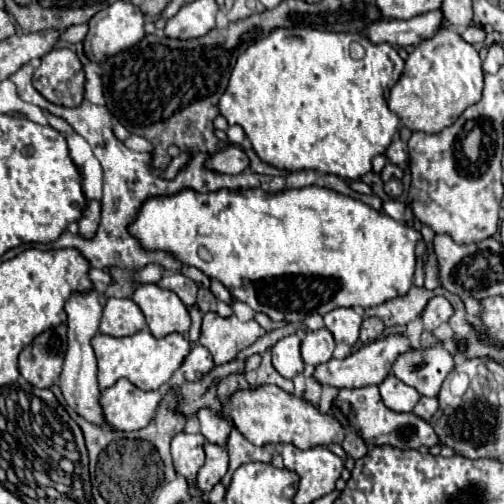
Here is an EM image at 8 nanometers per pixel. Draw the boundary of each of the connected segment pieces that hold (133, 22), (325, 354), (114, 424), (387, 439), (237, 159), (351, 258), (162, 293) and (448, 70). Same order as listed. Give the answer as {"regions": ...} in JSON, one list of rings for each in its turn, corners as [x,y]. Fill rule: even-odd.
{"regions":[[[[116,1],[110,7],[106,7],[104,11],[96,13],[90,21],[88,21],[88,35],[84,39],[84,53],[88,59],[100,63],[104,57],[116,55],[132,45],[136,45],[142,37],[144,37],[144,15],[138,7],[134,7],[132,3],[126,1]]],[[[328,329],[306,333],[302,339],[302,359],[308,367],[326,363],[334,351],[334,337]]],[[[120,379],[100,393],[100,409],[112,431],[136,431],[150,423],[162,399],[160,391],[142,391]]],[[[368,385],[368,387],[360,387],[360,389],[340,389],[336,399],[332,401],[332,405],[342,411],[348,425],[352,429],[356,429],[356,433],[368,445],[376,445],[376,447],[390,445],[396,449],[418,449],[420,445],[432,447],[438,443],[438,437],[436,437],[434,429],[430,427],[430,423],[426,423],[424,419],[420,419],[414,413],[394,413],[392,409],[388,409],[380,399],[378,385]]],[[[230,145],[222,151],[210,153],[208,159],[204,161],[204,167],[208,167],[208,171],[216,171],[224,175],[238,175],[248,167],[248,157],[242,149]]],[[[322,187],[290,189],[284,193],[276,193],[276,195],[268,195],[262,189],[252,189],[252,191],[222,189],[222,191],[214,191],[214,193],[206,193],[206,195],[196,193],[192,189],[186,189],[184,193],[178,193],[172,197],[148,199],[140,209],[138,219],[128,227],[128,231],[140,239],[144,249],[164,249],[164,251],[174,253],[184,265],[194,265],[200,271],[204,271],[208,277],[216,277],[218,281],[222,281],[224,287],[228,287],[228,291],[232,293],[232,297],[248,303],[254,311],[266,313],[272,321],[288,321],[288,323],[292,323],[294,319],[298,321],[300,317],[306,317],[310,313],[326,315],[328,311],[334,311],[338,307],[364,307],[364,309],[368,309],[368,307],[374,307],[380,303],[386,303],[388,299],[396,299],[400,295],[406,295],[410,291],[410,287],[414,285],[414,271],[416,271],[416,261],[418,261],[416,245],[418,245],[418,241],[422,241],[420,231],[416,231],[408,223],[396,221],[390,215],[386,215],[384,211],[376,211],[354,197],[346,197],[346,195],[340,195],[336,191],[322,189]],[[200,247],[206,247],[210,251],[208,261],[200,257]]],[[[140,285],[134,291],[132,301],[144,313],[148,329],[154,337],[164,337],[174,331],[182,335],[188,333],[190,315],[176,293],[158,285]]],[[[440,27],[434,37],[418,43],[406,59],[404,73],[388,95],[388,107],[410,131],[440,133],[450,127],[466,107],[480,101],[484,87],[482,75],[478,51],[456,31]]]]}

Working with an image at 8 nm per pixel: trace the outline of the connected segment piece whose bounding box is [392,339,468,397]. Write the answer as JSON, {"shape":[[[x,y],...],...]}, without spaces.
{"shape":[[[454,339],[452,349],[446,349],[444,341],[426,349],[408,349],[392,363],[392,375],[414,387],[420,395],[438,397],[446,375],[456,367],[456,359],[466,349],[468,343],[464,339]]]}

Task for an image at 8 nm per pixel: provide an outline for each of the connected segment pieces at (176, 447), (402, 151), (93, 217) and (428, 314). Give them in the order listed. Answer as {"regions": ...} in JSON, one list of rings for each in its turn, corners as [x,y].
{"regions":[[[[180,433],[172,439],[174,467],[190,483],[194,483],[198,469],[204,465],[204,443],[206,443],[206,439],[200,433],[196,433],[196,435]]],[[[394,137],[394,141],[390,143],[390,147],[388,147],[388,151],[386,151],[388,161],[394,163],[394,165],[404,165],[404,163],[406,163],[406,157],[408,157],[406,149],[408,149],[406,143],[404,143],[400,137]]],[[[88,201],[88,207],[78,221],[78,233],[84,235],[84,239],[92,239],[96,235],[96,227],[100,225],[100,201]]],[[[436,295],[428,301],[424,313],[422,313],[422,321],[424,321],[424,329],[426,331],[434,331],[436,327],[440,327],[442,323],[450,321],[450,317],[454,315],[452,305],[448,303],[448,299],[444,299],[442,295]]]]}

